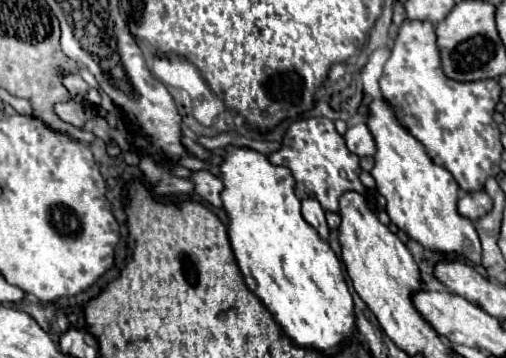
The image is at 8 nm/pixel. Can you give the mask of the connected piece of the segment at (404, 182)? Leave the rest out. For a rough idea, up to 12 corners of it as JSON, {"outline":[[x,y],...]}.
{"outline":[[370,104],[372,176],[390,220],[424,248],[480,264],[458,184]]}

